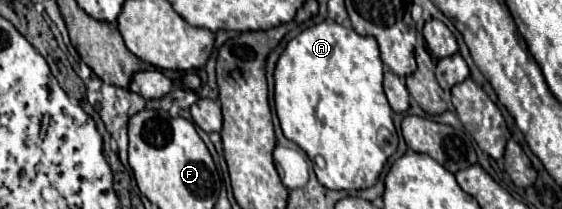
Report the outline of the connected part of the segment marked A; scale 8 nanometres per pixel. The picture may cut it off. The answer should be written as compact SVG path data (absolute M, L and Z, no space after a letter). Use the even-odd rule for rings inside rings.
M334 21L316 23L290 39L276 63L274 105L280 127L286 139L298 143L310 159L314 159L316 155L324 157L326 167L314 171L318 181L328 189L352 191L372 187L386 159L396 151L398 135L392 123L392 109L382 89L382 67L384 65L374 37L358 35L352 27L338 25ZM380 129L388 131L386 141L380 141Z

